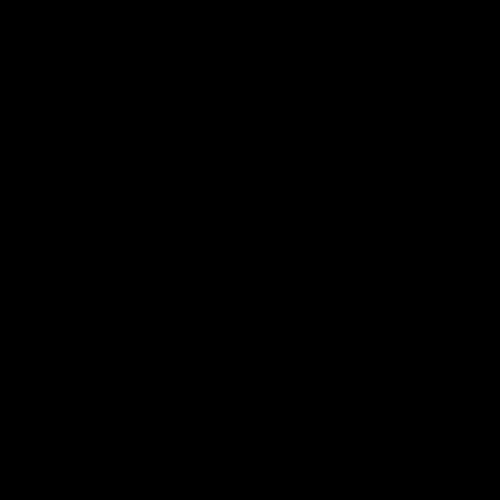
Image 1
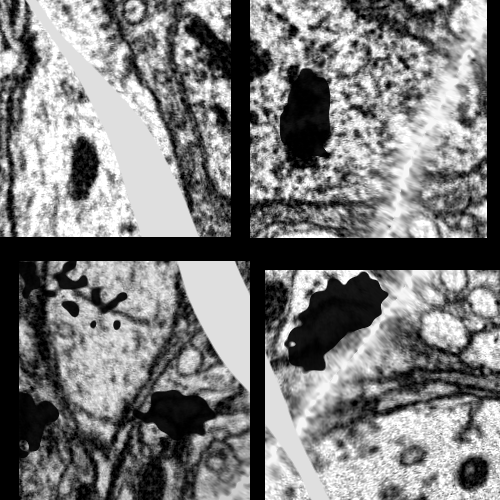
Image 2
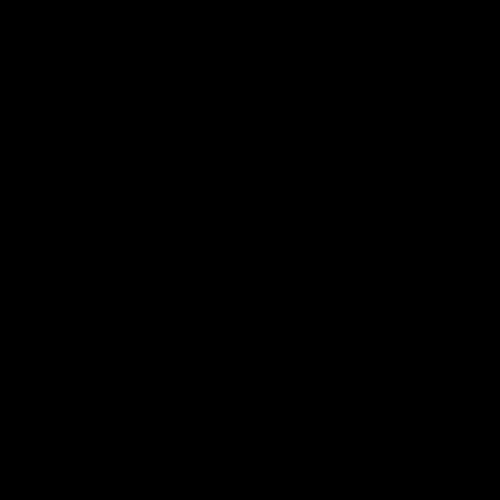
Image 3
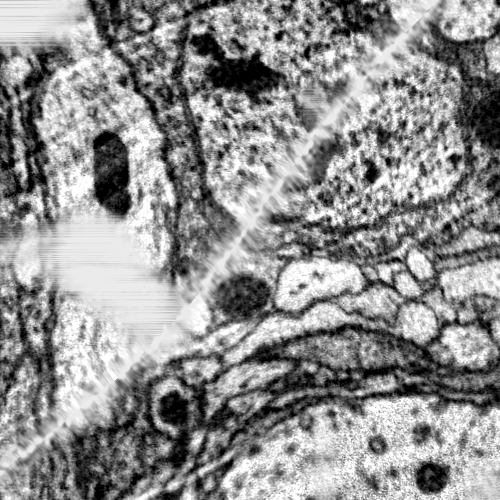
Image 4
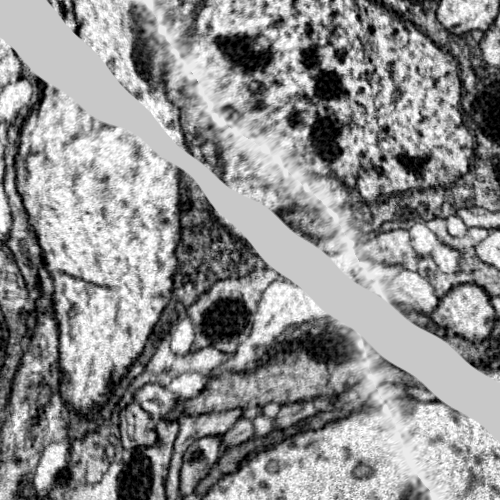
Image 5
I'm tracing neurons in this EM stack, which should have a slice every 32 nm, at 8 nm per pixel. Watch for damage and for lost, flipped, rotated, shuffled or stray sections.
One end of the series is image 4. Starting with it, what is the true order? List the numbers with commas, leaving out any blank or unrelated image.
4, 2, 5

